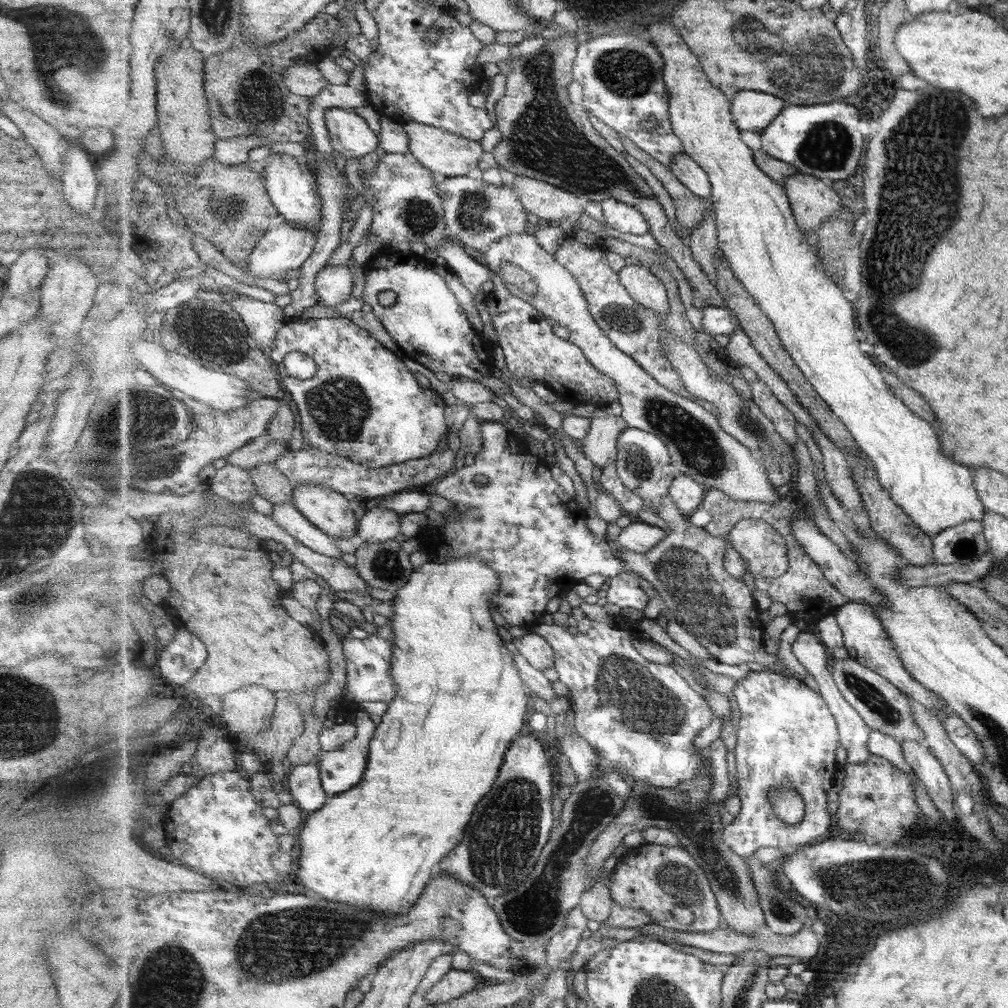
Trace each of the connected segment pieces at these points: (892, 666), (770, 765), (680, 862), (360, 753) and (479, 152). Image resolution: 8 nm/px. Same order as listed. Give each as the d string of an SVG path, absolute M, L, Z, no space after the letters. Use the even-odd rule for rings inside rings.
M847 603L836 611L836 618L844 632L846 639L845 647L849 656L875 670L880 676L890 680L901 692L913 697L914 700L923 704L932 713L936 713L940 717L948 713L945 709L947 703L941 701L935 692L920 684L905 668L899 652L893 646L893 640L887 634L885 624L877 616L874 606L871 606L871 604L868 605L867 603Z
M777 670L752 671L740 679L733 690L741 716L738 721L737 742L734 750L737 781L741 800L740 813L732 824L723 827L723 840L743 857L757 854L761 847L780 848L787 854L799 847L813 844L817 838L829 834L835 828L835 815L829 812L829 790L833 788L837 774L835 752L840 746L838 722L824 696L806 680L789 678ZM779 785L791 785L805 798L805 822L788 824L776 816L771 804L771 789Z
M643 844L619 857L611 876L611 896L625 907L643 909L655 924L683 932L713 932L721 928L722 912L708 874L696 858L682 846ZM687 907L694 915L690 924L675 920L673 910Z
M358 711L354 723L358 727L356 738L349 740L339 750L326 752L318 763L321 782L329 796L338 796L359 786L363 780L371 754L372 741L378 726L365 711Z
M420 122L404 123L405 130L410 138L410 151L421 160L423 166L437 173L439 176L460 177L471 175L477 168L479 160L489 159L485 148L477 140L463 138L461 134L447 132L437 126L427 126Z

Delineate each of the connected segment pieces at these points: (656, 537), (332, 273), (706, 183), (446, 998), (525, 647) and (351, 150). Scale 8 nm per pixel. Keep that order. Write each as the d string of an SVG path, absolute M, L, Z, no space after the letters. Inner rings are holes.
M633 518L618 535L618 547L623 547L637 553L646 553L655 548L669 532L659 526L647 524Z
M329 265L316 277L316 291L321 306L337 306L353 294L353 270L345 265Z
M687 153L677 154L671 161L672 171L679 180L700 198L710 199L712 184L707 171Z
M452 969L443 980L427 990L425 1004L446 1003L479 988L482 978L473 971Z
M530 629L530 632L513 638L518 652L525 658L529 659L529 662L539 670L545 670L545 668L551 668L555 666L555 649L551 646L545 637L537 634Z
M329 108L325 110L324 116L325 124L328 129L332 148L345 157L345 160L351 160L351 158L361 158L361 156L367 156L371 152L375 152L380 147L379 134L375 134L369 124L365 122L365 118L362 118L355 112L348 112L345 108Z

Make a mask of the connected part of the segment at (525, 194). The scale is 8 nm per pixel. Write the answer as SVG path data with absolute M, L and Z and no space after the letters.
M514 175L510 186L513 186L517 197L529 213L551 224L563 218L576 219L585 212L585 204L579 205L585 203L583 199L553 183Z

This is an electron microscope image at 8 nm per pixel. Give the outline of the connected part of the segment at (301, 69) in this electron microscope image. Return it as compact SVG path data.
M316 63L298 64L285 70L285 84L299 97L313 98L329 85L329 80L317 68Z

